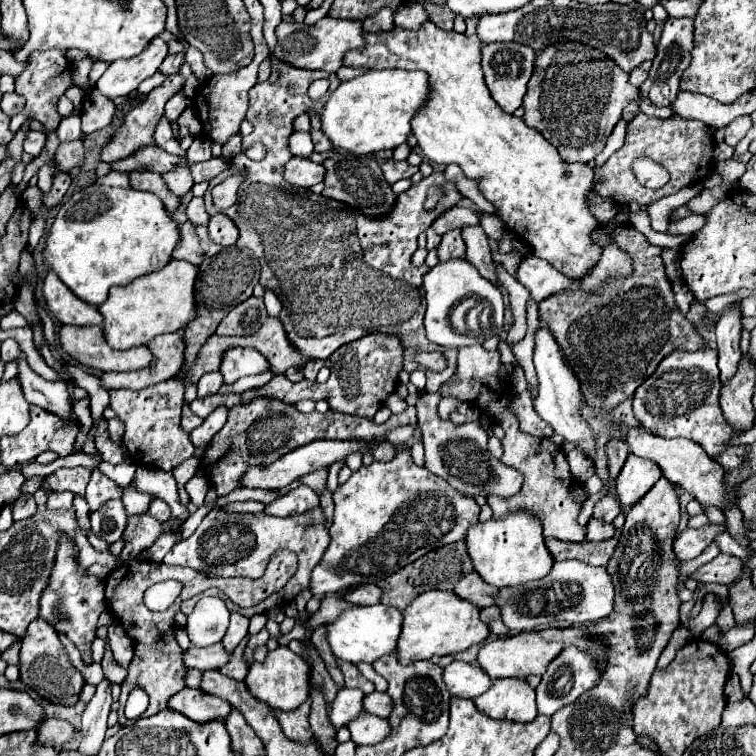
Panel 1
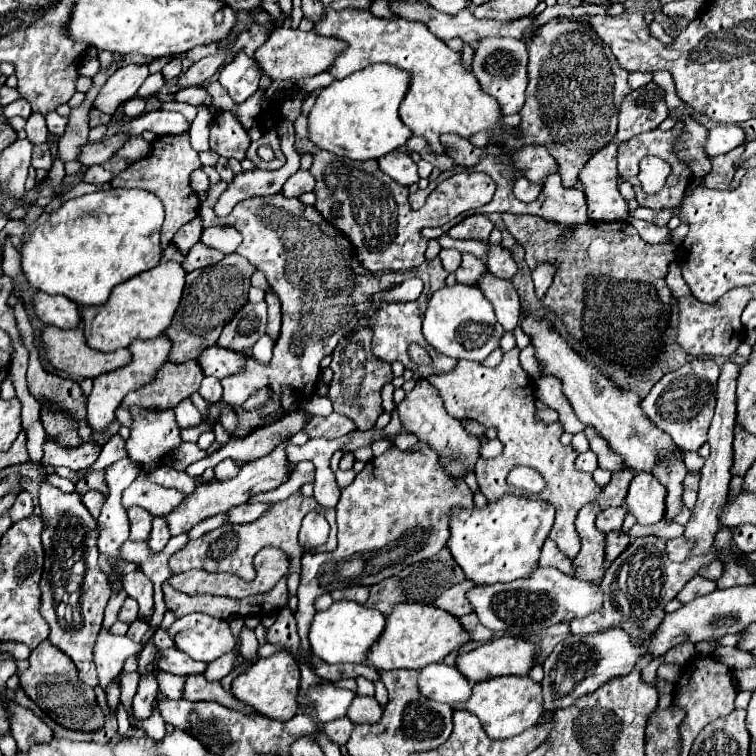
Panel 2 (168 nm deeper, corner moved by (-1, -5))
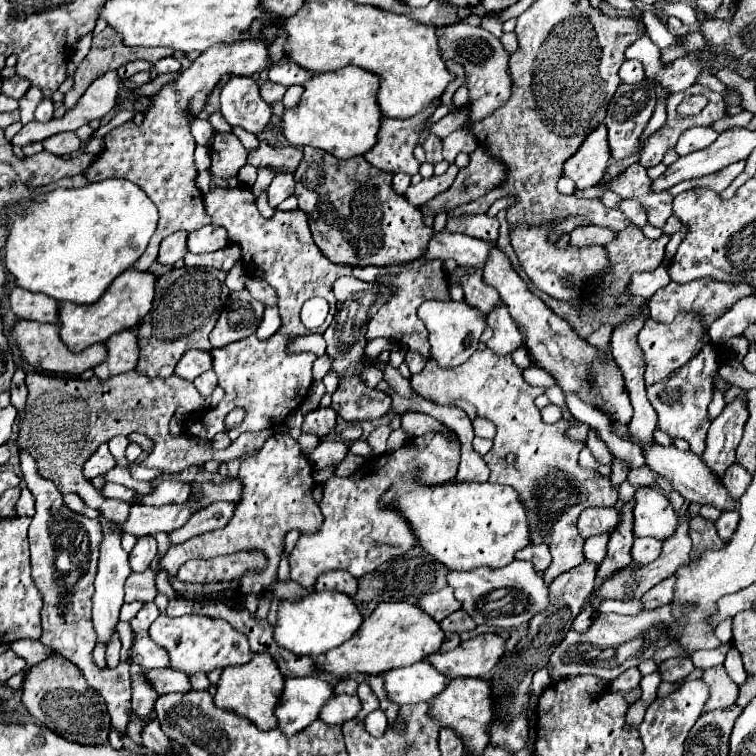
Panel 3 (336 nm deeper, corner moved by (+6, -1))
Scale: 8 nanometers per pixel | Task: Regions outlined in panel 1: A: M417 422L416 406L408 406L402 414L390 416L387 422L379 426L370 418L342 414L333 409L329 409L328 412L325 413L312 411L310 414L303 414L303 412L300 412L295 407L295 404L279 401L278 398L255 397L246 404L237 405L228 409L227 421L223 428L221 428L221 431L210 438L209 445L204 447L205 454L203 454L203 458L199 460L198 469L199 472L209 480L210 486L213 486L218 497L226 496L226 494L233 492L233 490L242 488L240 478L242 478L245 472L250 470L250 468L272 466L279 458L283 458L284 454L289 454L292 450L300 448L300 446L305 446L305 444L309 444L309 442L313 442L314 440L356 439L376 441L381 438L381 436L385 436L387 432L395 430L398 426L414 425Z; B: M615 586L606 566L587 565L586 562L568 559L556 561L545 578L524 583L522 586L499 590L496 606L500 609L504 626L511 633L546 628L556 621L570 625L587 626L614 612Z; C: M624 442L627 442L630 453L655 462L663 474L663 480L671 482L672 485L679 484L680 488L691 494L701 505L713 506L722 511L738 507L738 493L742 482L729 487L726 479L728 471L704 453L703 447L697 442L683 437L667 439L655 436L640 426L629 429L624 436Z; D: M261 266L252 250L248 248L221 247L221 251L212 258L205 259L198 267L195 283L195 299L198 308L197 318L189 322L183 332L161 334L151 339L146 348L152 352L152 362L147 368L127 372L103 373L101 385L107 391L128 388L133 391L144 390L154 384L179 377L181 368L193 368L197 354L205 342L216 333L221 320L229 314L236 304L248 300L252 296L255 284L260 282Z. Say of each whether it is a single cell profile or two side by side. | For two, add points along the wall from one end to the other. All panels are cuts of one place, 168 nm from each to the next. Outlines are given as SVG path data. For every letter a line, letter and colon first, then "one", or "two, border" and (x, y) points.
A: one
B: one
C: one
D: two, border (182, 332), (181, 336), (185, 345), (183, 361), (185, 367)

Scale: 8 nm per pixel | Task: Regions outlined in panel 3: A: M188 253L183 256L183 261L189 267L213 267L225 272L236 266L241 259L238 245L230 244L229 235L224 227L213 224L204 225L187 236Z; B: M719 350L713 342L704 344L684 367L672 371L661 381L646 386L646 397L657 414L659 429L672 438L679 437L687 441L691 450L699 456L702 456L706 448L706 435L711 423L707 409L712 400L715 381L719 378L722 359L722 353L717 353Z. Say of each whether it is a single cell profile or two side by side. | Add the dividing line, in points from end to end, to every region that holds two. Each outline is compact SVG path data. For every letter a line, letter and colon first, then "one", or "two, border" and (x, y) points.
A: two, border (230, 244), (210, 252), (198, 253), (191, 250), (188, 251)
B: one

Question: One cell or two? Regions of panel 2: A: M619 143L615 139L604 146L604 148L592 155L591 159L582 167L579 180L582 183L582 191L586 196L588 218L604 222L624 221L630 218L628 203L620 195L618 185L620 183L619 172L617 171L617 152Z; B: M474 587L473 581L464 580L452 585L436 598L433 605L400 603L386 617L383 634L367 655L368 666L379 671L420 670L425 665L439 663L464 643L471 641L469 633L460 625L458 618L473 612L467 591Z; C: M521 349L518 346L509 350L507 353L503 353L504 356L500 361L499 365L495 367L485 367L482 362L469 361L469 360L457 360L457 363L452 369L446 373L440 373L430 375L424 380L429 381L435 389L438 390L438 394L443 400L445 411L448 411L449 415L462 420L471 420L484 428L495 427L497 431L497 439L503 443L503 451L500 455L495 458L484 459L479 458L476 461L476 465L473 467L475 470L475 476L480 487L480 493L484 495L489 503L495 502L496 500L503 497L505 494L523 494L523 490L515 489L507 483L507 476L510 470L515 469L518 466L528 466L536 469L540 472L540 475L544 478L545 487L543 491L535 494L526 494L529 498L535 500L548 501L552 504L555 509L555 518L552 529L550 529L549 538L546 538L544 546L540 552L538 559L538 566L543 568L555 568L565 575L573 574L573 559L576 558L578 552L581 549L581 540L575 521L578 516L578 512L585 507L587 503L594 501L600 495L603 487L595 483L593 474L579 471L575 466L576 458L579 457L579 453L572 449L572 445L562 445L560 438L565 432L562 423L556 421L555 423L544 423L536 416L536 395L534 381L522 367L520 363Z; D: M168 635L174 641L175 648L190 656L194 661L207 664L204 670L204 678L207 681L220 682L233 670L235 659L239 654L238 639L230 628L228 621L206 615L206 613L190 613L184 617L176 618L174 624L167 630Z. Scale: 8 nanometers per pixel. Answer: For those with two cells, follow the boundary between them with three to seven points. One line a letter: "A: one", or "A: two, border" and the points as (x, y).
A: one
B: two, border (432, 605), (446, 610), (457, 618)
C: two, border (548, 538), (560, 549), (572, 560)
D: two, border (237, 647), (222, 655), (207, 664)

